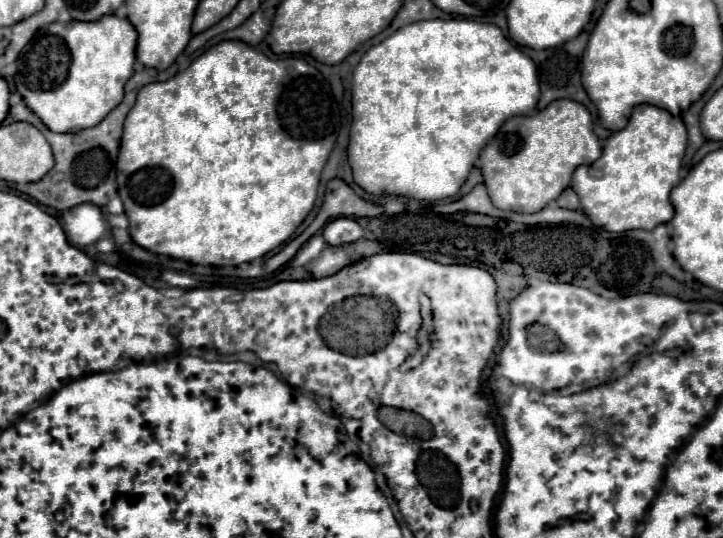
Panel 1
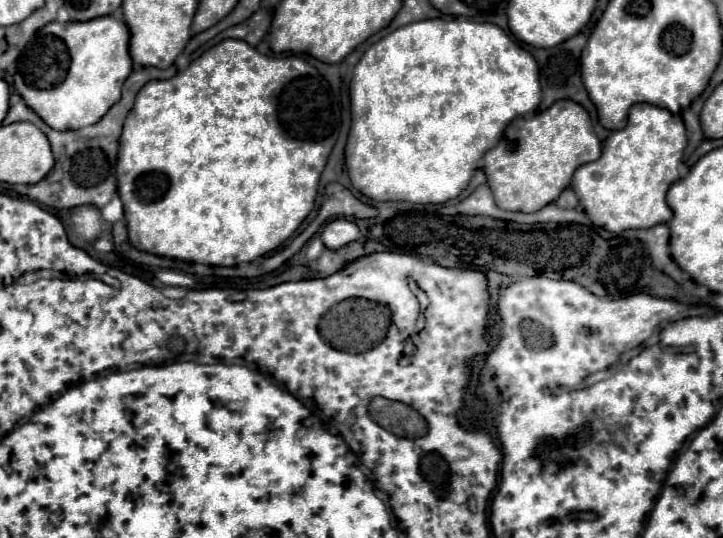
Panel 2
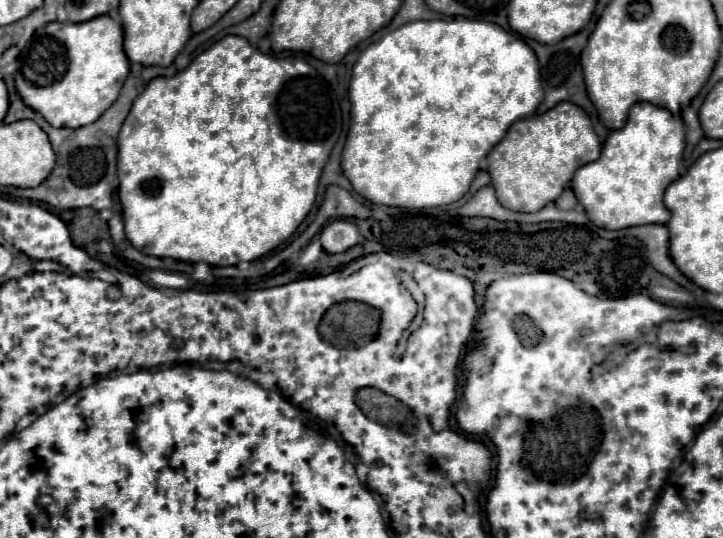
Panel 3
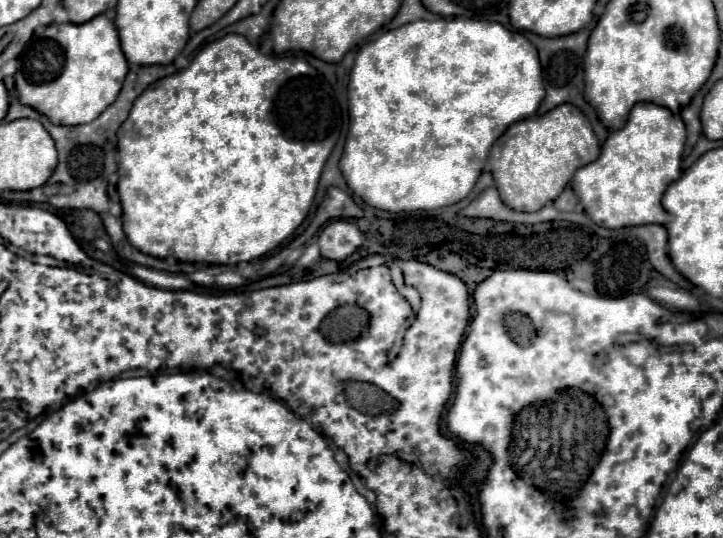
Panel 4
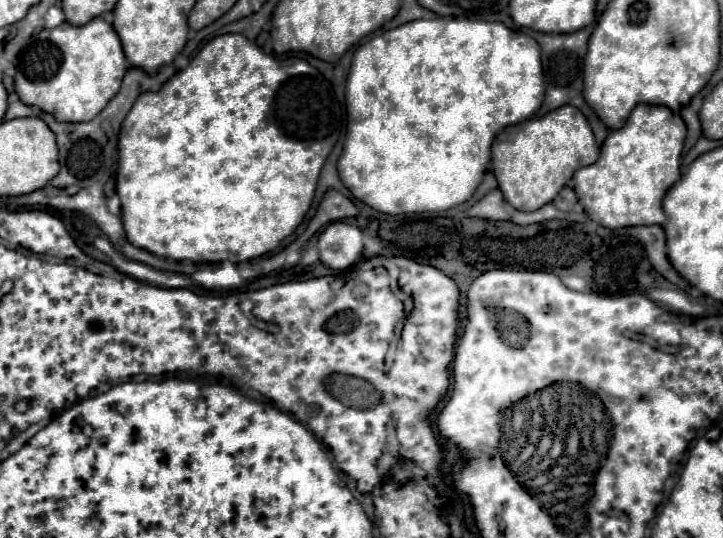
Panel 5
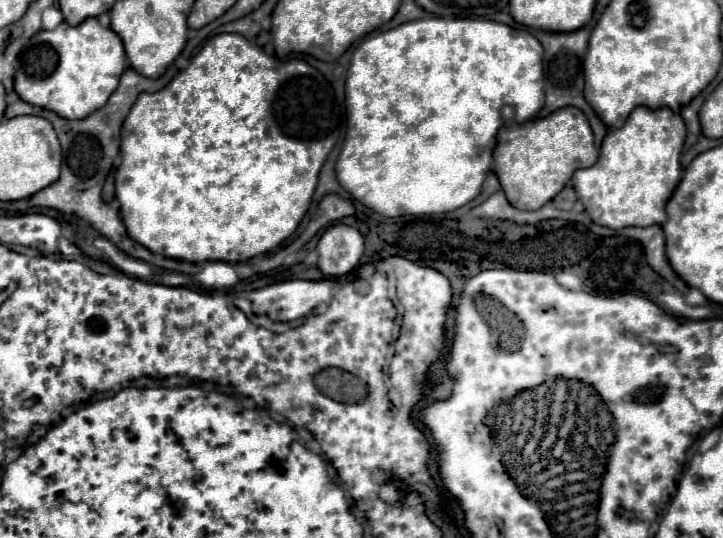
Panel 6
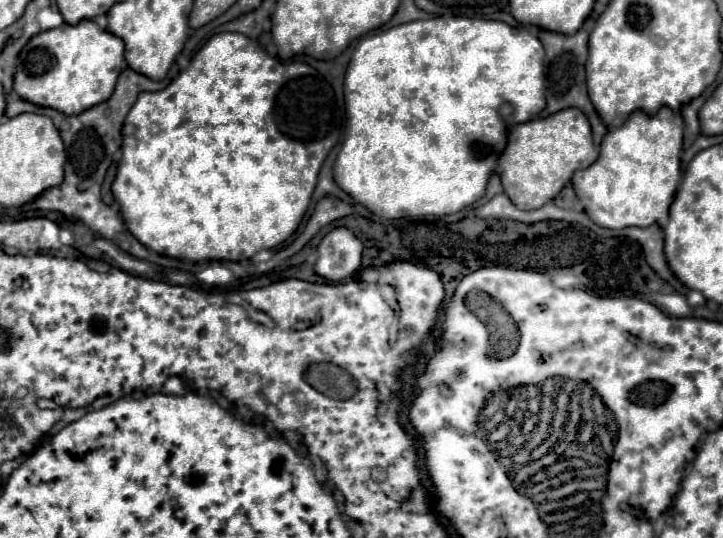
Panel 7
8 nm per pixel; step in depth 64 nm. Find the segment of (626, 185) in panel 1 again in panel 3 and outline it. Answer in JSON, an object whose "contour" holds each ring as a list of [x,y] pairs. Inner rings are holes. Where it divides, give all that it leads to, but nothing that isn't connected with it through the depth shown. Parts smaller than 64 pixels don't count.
{"contour":[[[638,102],[630,108],[626,126],[614,130],[606,138],[602,156],[576,170],[572,178],[572,190],[578,202],[588,212],[588,218],[600,228],[622,230],[642,224],[666,224],[670,220],[670,212],[664,208],[662,196],[668,184],[680,176],[682,152],[684,152],[684,122],[681,115],[672,114],[666,108],[654,106],[650,102]]]}

